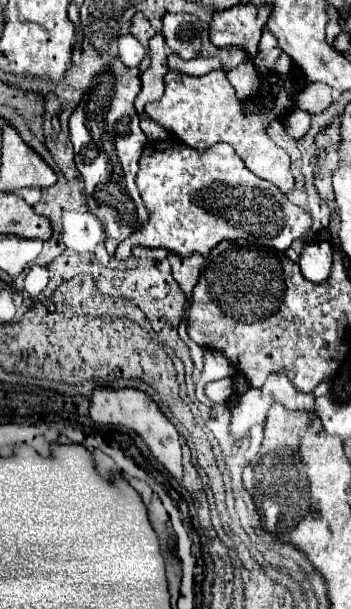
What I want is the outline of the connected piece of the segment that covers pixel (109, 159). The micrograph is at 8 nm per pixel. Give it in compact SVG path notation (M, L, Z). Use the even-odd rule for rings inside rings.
M115 58L107 70L93 78L89 92L69 120L75 166L85 182L89 212L103 224L105 248L109 254L113 254L117 246L149 218L135 186L135 174L139 172L137 160L147 144L147 138L139 128L139 116L133 108L139 90L139 68L127 68L119 62L119 58Z

